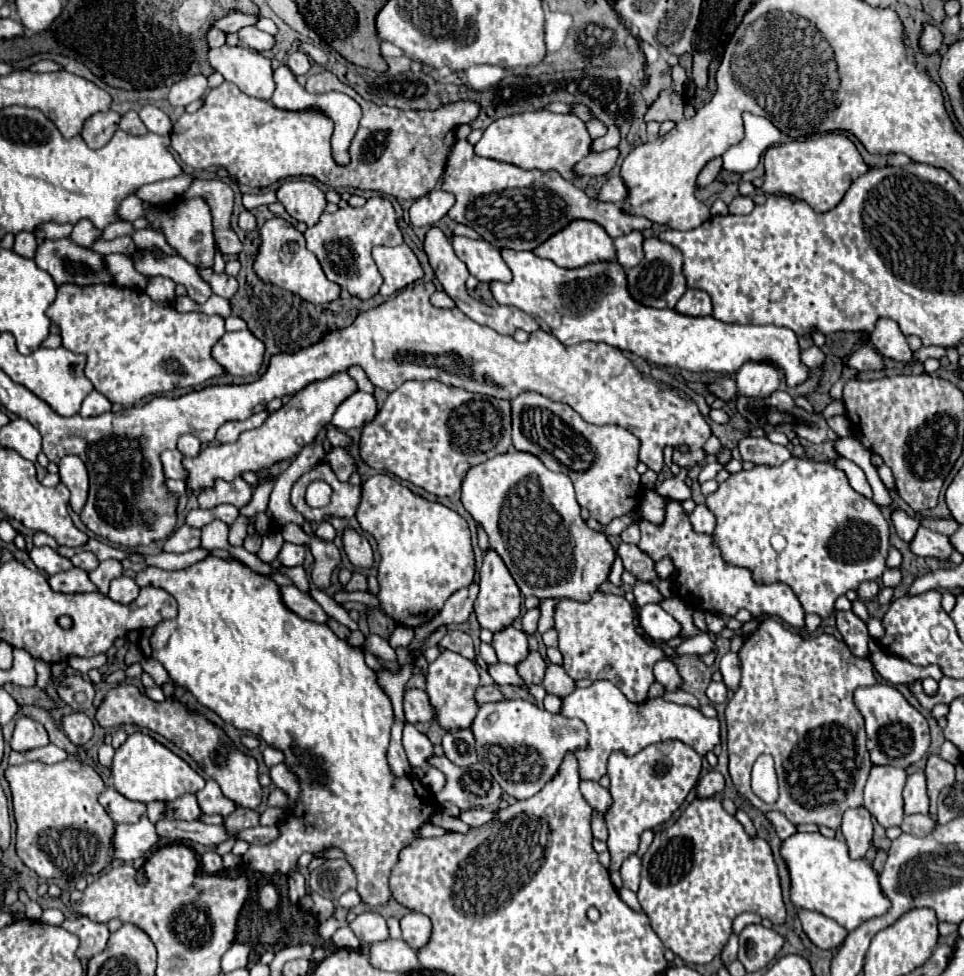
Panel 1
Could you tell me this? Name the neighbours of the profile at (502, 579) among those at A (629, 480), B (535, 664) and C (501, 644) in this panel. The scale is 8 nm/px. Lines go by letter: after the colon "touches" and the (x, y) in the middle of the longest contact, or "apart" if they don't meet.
A: apart
B: apart
C: touches (504, 629)

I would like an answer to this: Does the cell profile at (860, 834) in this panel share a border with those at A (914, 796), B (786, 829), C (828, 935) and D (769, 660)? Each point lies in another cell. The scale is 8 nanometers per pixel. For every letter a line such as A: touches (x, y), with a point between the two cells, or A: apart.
A: apart
B: apart
C: apart
D: touches (845, 810)

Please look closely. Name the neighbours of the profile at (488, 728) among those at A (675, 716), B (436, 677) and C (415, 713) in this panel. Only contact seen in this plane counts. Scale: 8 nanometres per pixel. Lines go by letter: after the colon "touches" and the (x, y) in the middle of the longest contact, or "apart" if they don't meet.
A: touches (584, 728)
B: touches (475, 716)
C: apart

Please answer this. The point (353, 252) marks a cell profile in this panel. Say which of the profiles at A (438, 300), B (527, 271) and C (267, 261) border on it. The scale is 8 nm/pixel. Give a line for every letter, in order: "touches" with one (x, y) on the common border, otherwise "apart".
A: apart
B: apart
C: touches (320, 264)

